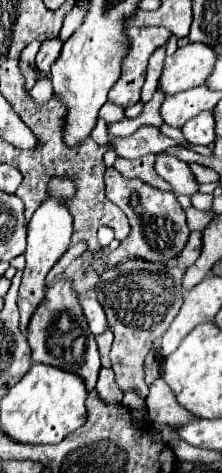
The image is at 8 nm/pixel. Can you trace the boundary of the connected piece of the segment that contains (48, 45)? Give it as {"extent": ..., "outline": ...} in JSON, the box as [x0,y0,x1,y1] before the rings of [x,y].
{"extent":[35,35,63,73],"outline":[[[57,35],[57,37],[51,37],[51,39],[47,39],[47,41],[43,41],[43,43],[41,43],[41,49],[39,49],[39,53],[37,53],[35,65],[37,65],[39,69],[43,69],[45,73],[49,73],[49,67],[57,61],[57,55],[61,55],[61,49],[63,49],[63,41],[61,41],[59,35]]]}

